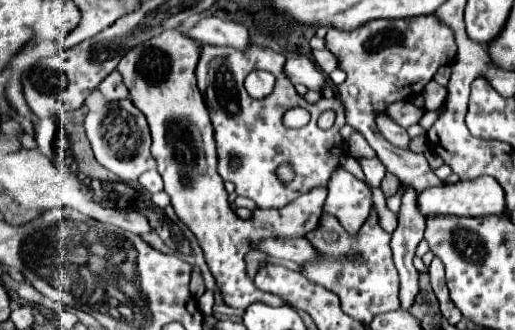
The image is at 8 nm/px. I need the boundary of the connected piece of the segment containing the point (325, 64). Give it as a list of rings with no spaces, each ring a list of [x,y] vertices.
[[[326,48],[323,50],[313,50],[312,57],[323,74],[331,74],[337,68],[337,58]]]

